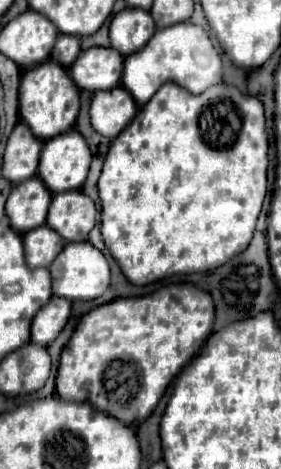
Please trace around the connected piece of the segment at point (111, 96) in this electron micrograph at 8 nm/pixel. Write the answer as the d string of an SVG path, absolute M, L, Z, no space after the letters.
M122 87L112 89L112 93L94 93L90 105L90 123L96 133L106 139L116 139L128 123L138 113L138 105L124 93Z

